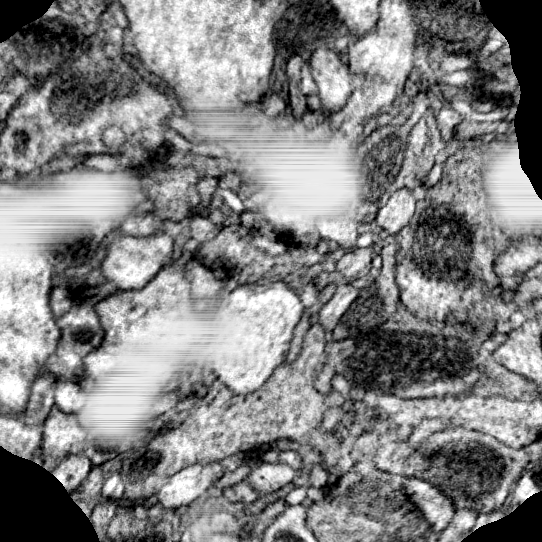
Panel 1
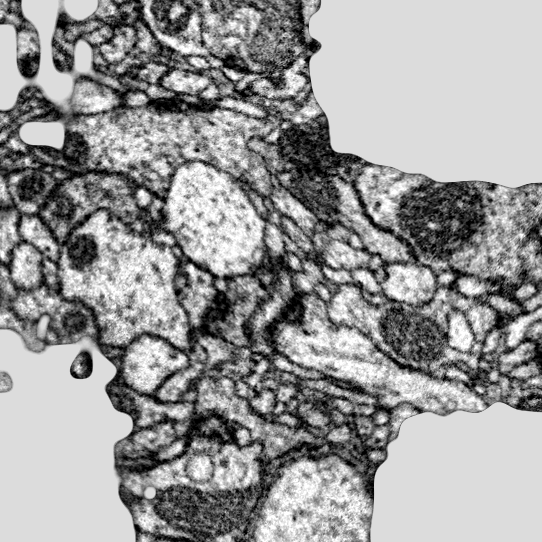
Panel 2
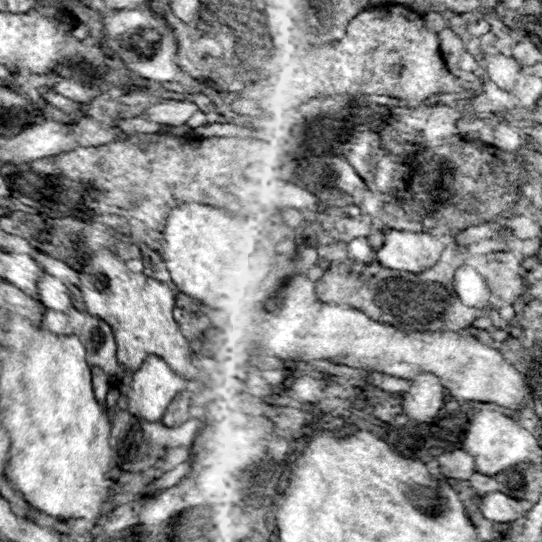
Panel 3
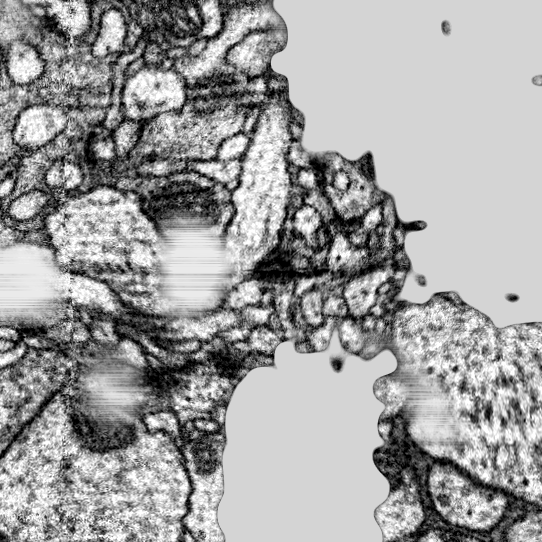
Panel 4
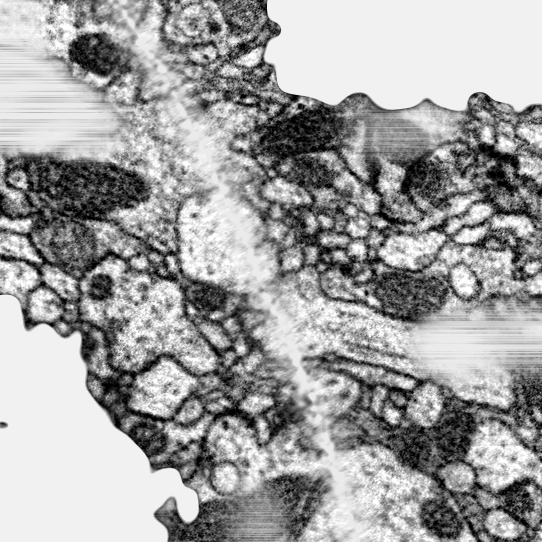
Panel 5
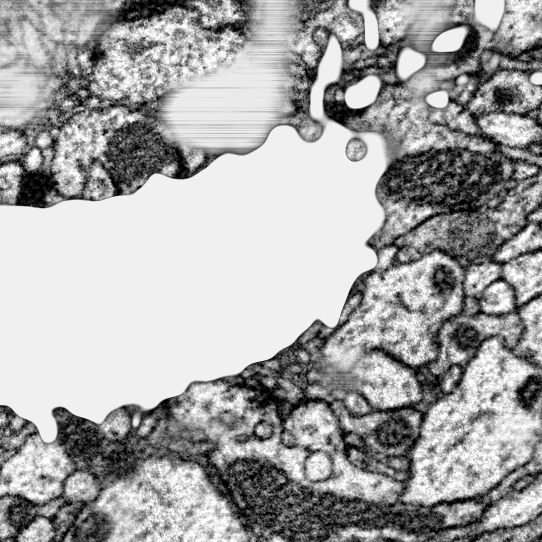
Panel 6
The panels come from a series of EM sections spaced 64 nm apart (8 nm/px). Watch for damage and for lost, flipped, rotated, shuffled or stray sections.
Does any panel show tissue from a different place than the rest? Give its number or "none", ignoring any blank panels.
4

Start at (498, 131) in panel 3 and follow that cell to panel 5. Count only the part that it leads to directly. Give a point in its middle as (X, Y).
(504, 146)

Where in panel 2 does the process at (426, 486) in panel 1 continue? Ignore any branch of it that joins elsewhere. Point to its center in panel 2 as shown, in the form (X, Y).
(310, 3)

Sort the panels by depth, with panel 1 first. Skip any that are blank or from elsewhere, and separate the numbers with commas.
1, 2, 3, 5, 6

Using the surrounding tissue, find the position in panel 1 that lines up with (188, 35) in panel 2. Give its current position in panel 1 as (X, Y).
(298, 528)

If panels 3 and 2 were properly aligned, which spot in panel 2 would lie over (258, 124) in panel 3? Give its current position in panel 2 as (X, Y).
(269, 104)

